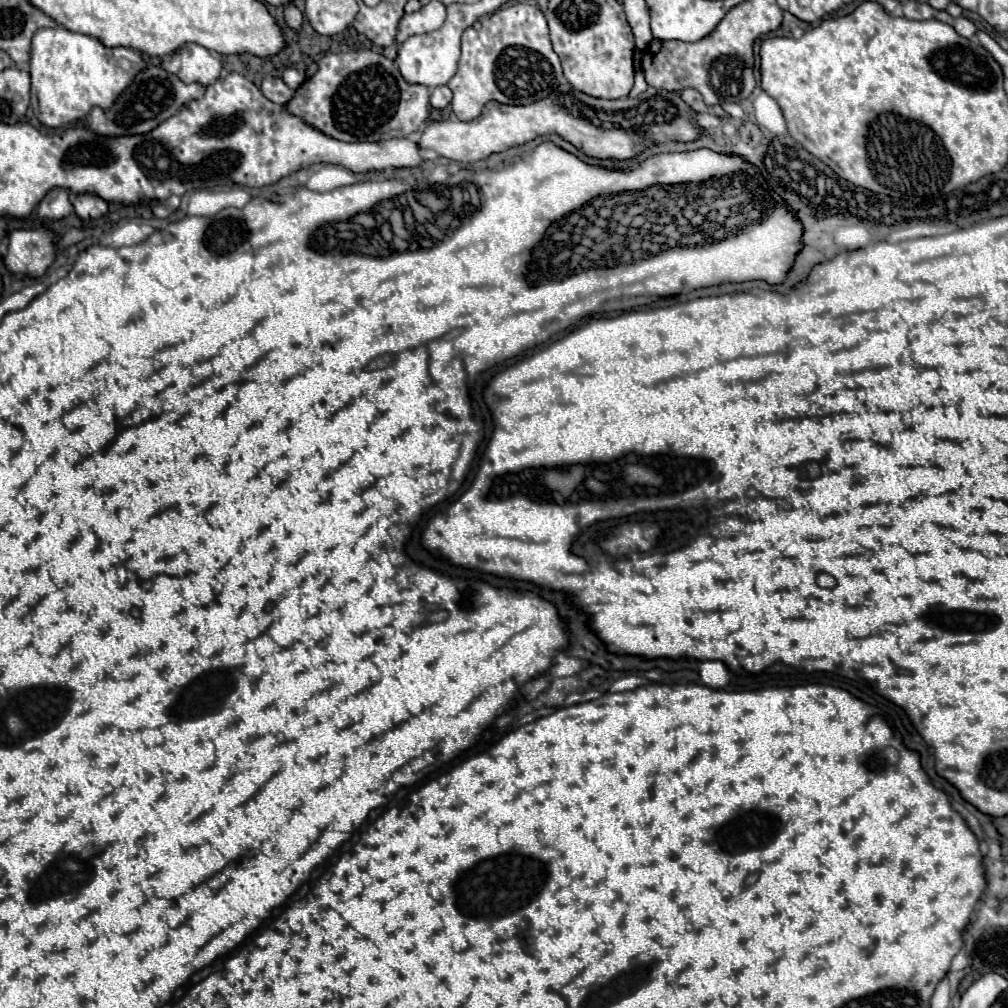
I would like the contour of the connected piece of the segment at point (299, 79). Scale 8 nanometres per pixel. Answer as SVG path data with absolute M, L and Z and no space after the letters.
M286 68L286 70L282 72L282 78L284 78L284 82L286 82L292 90L296 90L296 88L306 80L306 76L304 76L302 72L298 72L296 68Z

